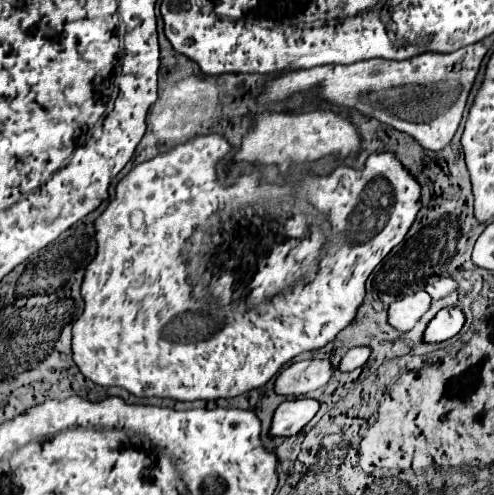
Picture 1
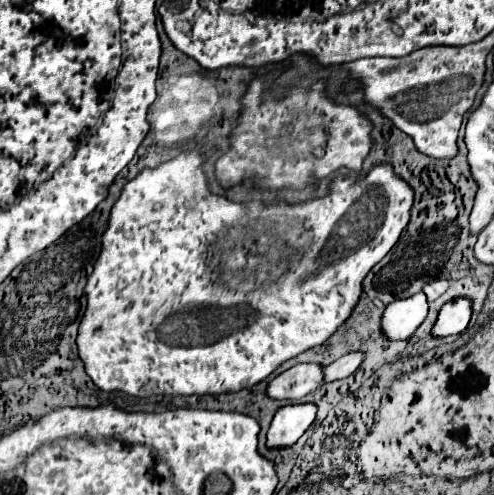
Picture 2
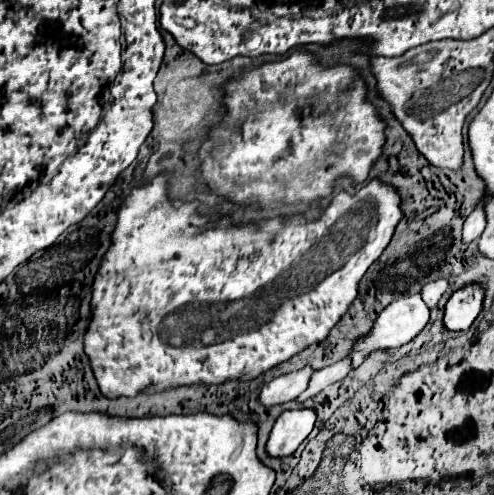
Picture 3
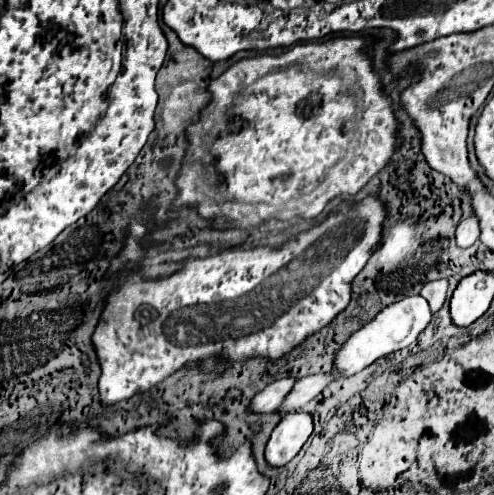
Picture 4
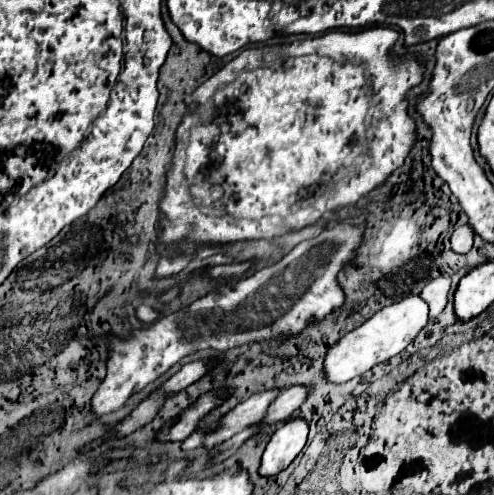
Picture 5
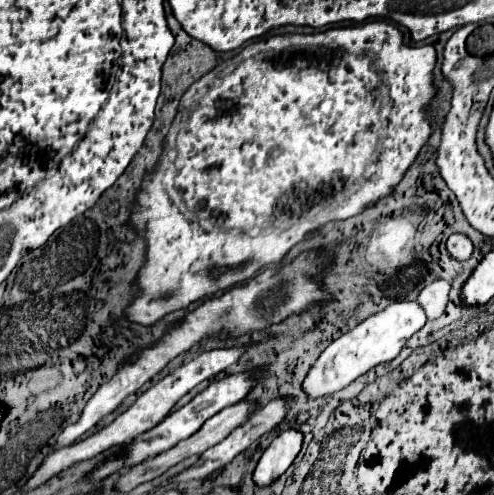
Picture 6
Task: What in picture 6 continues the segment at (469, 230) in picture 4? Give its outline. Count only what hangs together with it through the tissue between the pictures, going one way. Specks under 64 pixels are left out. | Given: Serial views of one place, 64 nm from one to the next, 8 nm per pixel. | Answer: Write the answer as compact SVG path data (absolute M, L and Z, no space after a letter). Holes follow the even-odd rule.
M452 234L446 242L446 248L454 260L468 260L472 256L472 240L464 234Z

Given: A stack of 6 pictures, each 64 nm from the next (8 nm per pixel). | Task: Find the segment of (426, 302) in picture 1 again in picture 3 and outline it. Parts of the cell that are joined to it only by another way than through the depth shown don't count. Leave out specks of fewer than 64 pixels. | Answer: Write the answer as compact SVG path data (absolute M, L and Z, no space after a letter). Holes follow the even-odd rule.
M420 294L406 296L406 298L402 298L402 300L392 302L390 306L386 306L386 308L380 312L380 316L376 318L374 326L370 328L370 332L364 334L364 336L360 336L360 338L356 340L356 344L352 346L352 350L350 350L350 354L348 354L348 358L350 358L350 362L352 362L352 368L358 368L358 366L360 366L372 352L376 352L376 350L390 350L390 348L398 348L398 346L408 344L410 340L414 340L414 338L424 330L424 326L428 324L428 320L430 320L430 310L428 310L428 306L424 304L424 300L422 300Z

